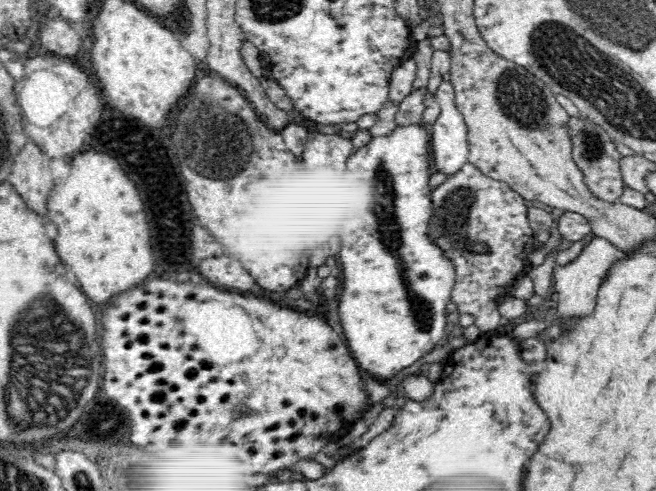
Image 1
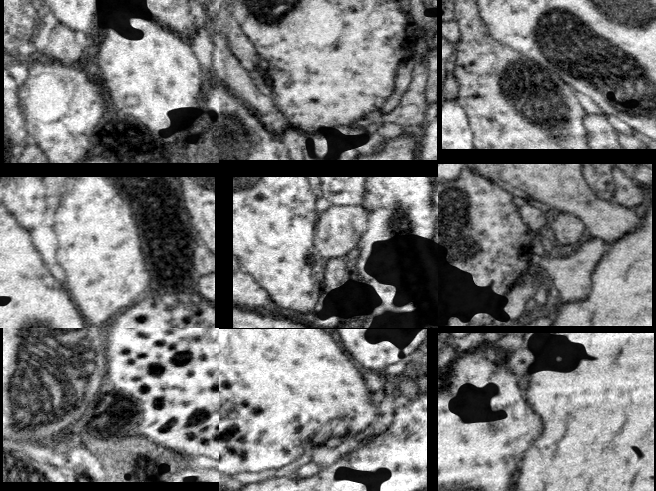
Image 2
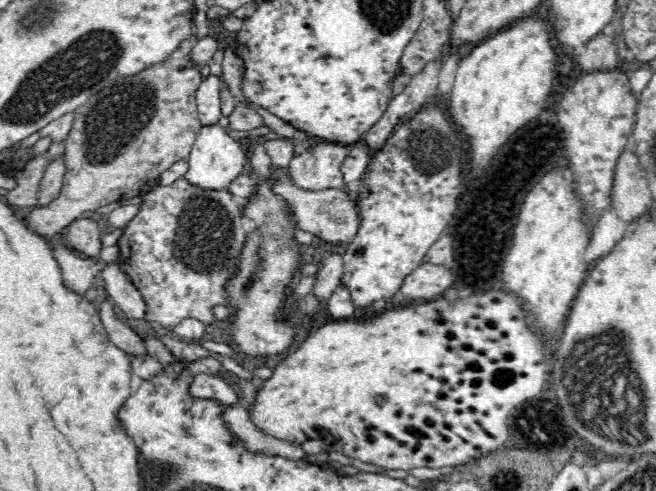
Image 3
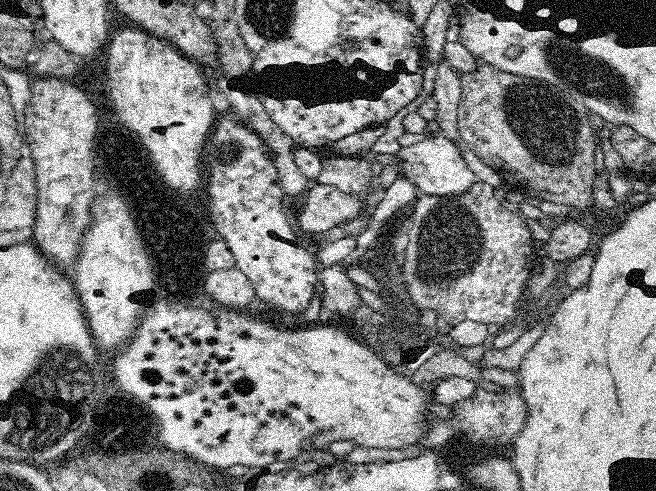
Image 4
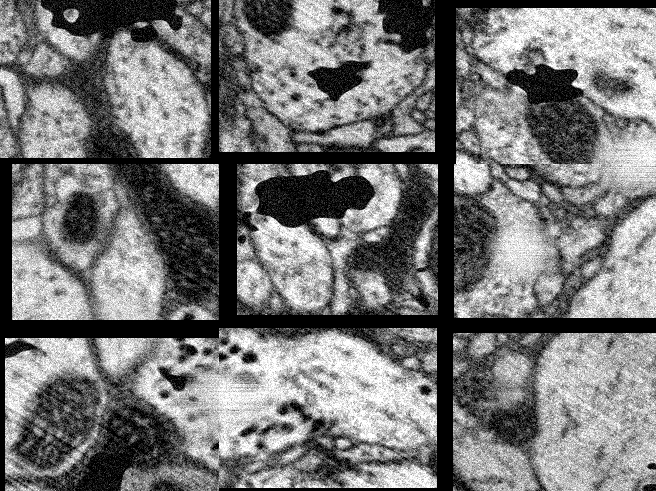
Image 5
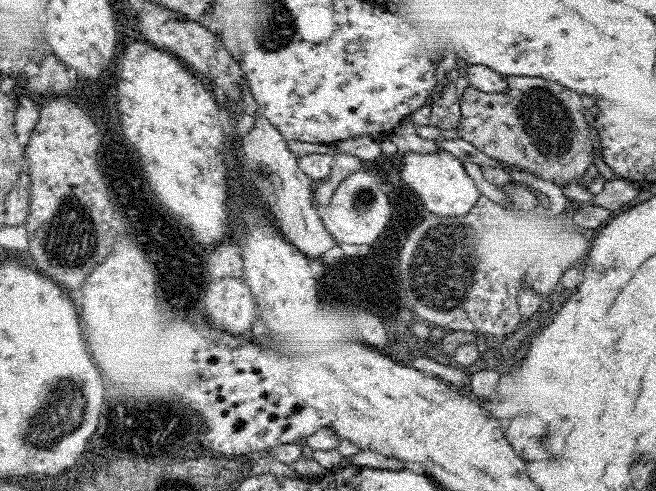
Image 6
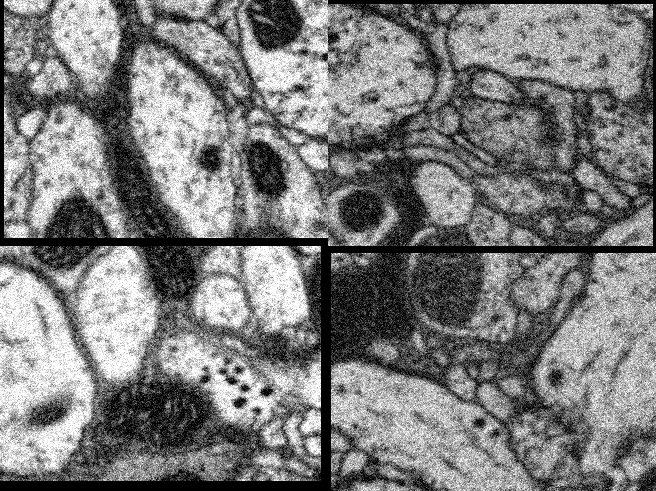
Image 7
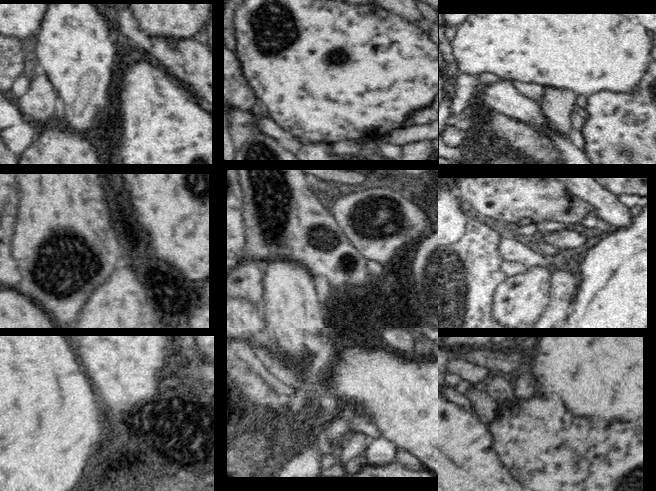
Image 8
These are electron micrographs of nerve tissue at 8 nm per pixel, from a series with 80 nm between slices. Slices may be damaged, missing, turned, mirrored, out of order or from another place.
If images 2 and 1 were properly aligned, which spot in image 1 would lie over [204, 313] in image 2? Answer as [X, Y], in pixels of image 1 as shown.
[208, 300]

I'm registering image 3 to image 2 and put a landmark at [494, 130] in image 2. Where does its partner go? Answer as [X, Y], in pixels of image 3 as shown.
[165, 145]

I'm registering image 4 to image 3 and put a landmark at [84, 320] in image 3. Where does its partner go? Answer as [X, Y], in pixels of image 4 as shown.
[571, 320]

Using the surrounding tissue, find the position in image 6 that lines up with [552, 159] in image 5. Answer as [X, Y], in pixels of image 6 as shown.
[533, 152]

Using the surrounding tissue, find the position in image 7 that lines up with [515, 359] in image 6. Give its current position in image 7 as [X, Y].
[517, 366]

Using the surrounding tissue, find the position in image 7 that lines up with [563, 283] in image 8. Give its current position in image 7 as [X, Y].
[574, 276]

